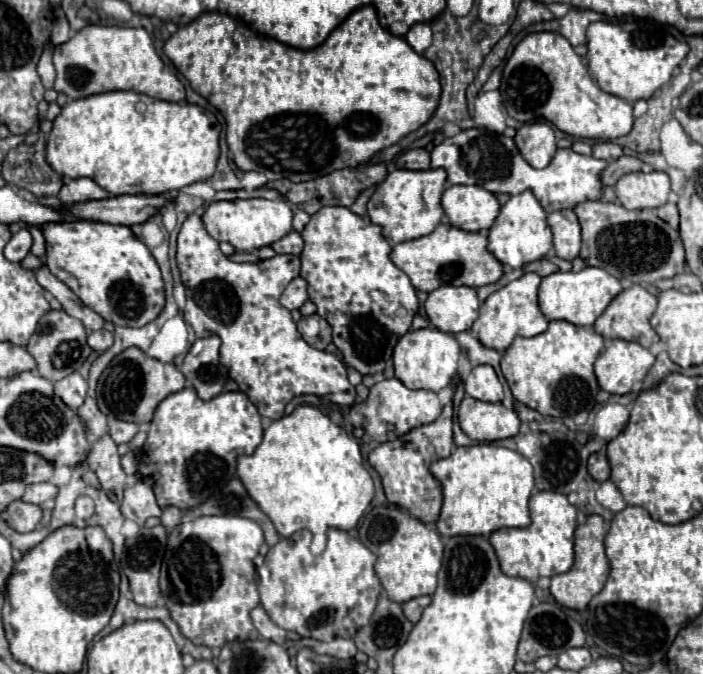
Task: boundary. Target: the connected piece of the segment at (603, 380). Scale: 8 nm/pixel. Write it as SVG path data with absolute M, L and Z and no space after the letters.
M606 340L604 352L596 360L596 378L602 390L610 394L628 394L636 382L642 382L648 374L650 366L654 364L654 356L638 342L626 342L626 340Z

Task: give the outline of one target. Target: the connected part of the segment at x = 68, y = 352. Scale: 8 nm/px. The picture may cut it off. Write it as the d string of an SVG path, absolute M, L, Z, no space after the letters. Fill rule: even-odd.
M64 310L46 312L38 320L36 332L32 334L30 344L28 344L28 352L32 352L32 356L38 362L38 374L56 382L56 380L62 380L64 376L76 372L92 352L92 348L86 344L86 336L88 336L88 332L78 318L68 316Z

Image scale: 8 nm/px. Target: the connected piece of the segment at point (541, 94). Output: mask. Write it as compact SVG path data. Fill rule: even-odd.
M534 32L524 36L502 68L502 104L518 122L546 120L562 132L580 138L614 140L632 130L632 104L598 88L586 64L560 32Z

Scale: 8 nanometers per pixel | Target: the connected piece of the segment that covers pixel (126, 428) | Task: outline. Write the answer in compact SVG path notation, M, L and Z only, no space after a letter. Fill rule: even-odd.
M110 420L110 436L116 444L128 444L138 432L138 424L124 420Z

